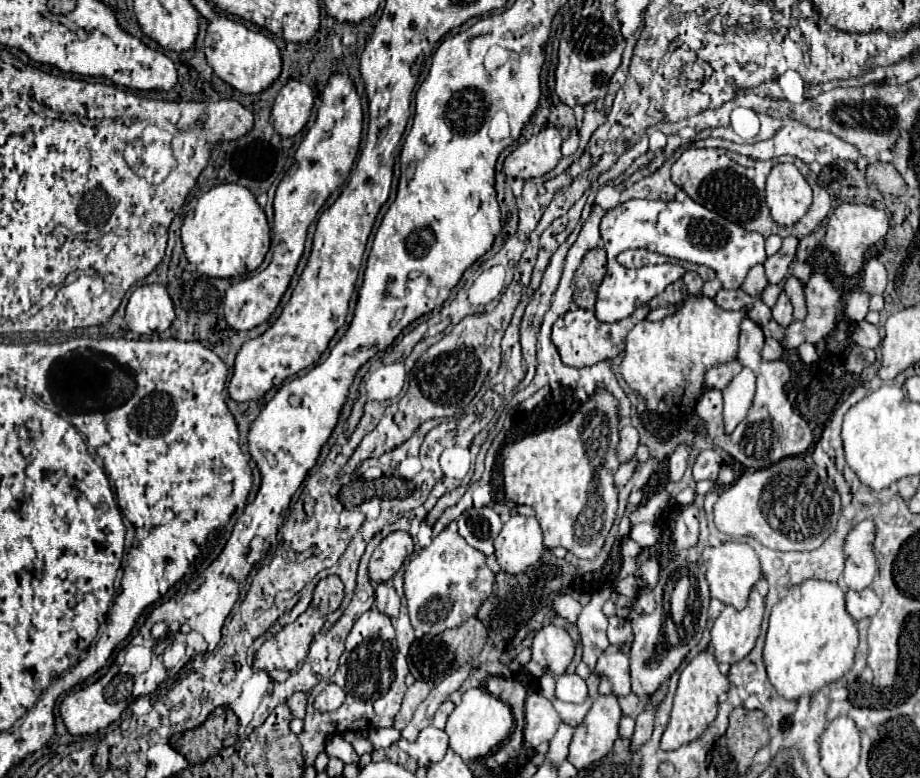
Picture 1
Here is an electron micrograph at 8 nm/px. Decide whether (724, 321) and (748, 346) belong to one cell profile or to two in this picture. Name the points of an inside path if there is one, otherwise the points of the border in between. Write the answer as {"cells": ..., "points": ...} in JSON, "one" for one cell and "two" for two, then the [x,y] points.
{"cells":"two","points":[[737,359],[740,325],[743,321],[743,318],[748,314]]}

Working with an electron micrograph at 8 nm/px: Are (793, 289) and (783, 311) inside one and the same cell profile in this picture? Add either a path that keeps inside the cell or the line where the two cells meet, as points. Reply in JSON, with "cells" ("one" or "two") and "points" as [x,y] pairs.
{"cells":"two","points":[[784,291],[785,294],[787,294],[787,296],[789,297],[789,300],[791,300],[792,302],[794,308],[793,316]]}

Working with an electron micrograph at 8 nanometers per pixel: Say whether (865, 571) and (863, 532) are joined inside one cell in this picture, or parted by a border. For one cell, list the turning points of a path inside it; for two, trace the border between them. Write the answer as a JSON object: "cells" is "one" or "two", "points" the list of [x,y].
{"cells":"one","points":[[860,552]]}

